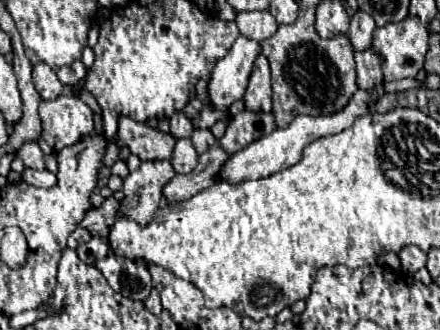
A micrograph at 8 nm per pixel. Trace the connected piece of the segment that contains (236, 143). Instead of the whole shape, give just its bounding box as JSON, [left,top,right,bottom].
[219,109,277,153]

